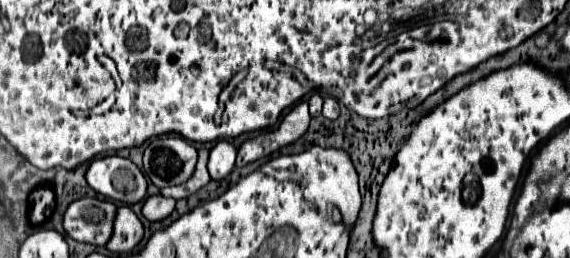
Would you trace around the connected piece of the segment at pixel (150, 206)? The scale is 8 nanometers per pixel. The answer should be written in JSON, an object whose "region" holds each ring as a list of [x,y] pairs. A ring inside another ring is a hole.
{"region":[[[153,195],[153,197],[147,197],[147,201],[143,205],[143,215],[149,221],[163,221],[165,217],[171,215],[173,209],[175,209],[175,199],[167,199],[163,195]]]}

